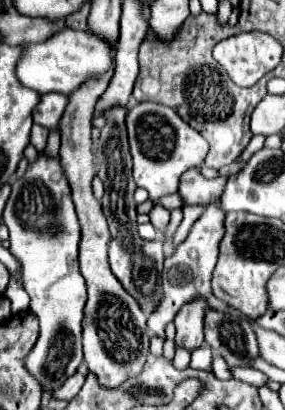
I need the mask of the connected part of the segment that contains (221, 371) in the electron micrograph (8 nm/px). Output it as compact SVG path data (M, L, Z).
M214 357L212 359L212 371L214 371L214 375L218 377L218 379L230 379L232 375L228 373L228 365L226 365L226 361L222 359L222 357Z

